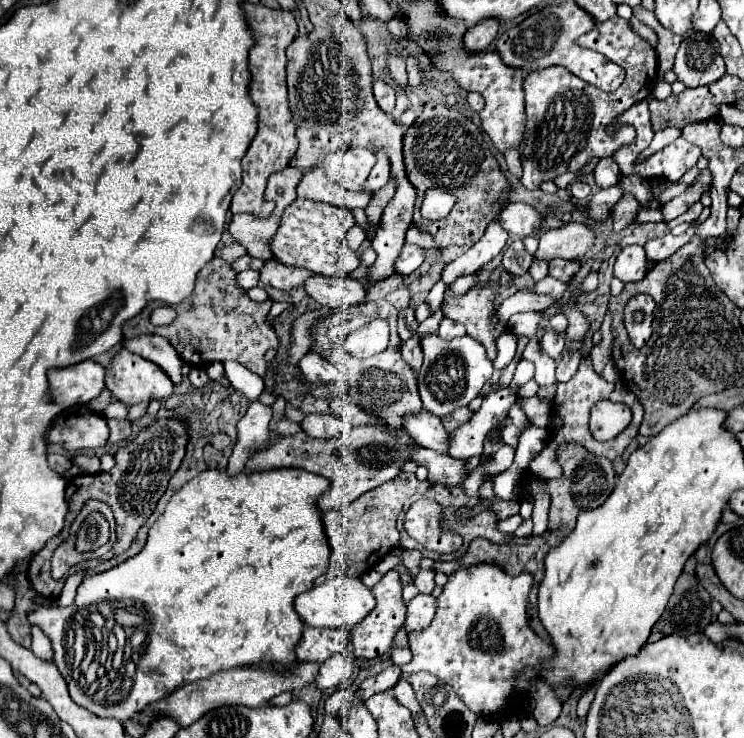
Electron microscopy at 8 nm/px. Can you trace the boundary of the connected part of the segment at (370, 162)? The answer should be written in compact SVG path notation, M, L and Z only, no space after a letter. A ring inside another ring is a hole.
M349 148L325 156L323 170L329 180L349 192L365 192L365 180L375 166L375 154L367 148ZM363 188L363 190L361 190Z

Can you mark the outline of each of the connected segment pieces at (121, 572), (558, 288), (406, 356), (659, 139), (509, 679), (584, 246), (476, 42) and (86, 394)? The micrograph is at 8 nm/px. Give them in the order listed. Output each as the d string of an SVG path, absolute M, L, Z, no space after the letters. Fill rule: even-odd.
M295 468L237 474L233 478L225 470L201 472L173 494L163 516L149 528L147 542L137 556L111 570L87 576L77 588L71 606L31 612L29 622L39 626L51 640L55 666L67 680L73 702L95 716L125 722L135 718L145 706L173 694L181 684L191 684L217 672L243 666L291 668L295 646L303 632L293 598L309 590L313 580L325 574L329 566L331 550L321 524L321 512L315 506L325 490L329 490L327 478ZM111 602L125 602L125 608L131 608L131 612L147 612L149 616L143 662L135 662L135 668L125 668L125 650L113 634L113 618L107 618L107 604Z
M547 276L547 278L543 278L543 280L541 280L541 282L537 282L537 286L533 288L533 292L543 292L543 294L553 294L553 296L557 296L557 298L561 298L565 290L567 290L567 288L563 286L563 282L555 280L553 276Z
M417 336L409 338L403 346L401 346L401 356L403 360L413 368L413 372L417 374L421 364L423 364L423 352L421 352L421 340Z
M667 127L664 130L656 132L649 147L639 155L639 160L642 161L648 158L671 142L674 142L680 136L681 131L673 127Z
M477 564L453 572L437 598L437 612L429 628L409 634L411 662L401 670L403 674L429 672L449 684L469 710L477 716L495 716L503 708L503 692L515 692L515 678L525 666L541 670L541 660L553 654L553 646L539 638L527 624L527 594L531 590L533 576L511 576L497 564Z
M573 224L561 226L557 230L549 230L539 236L539 245L534 254L537 260L579 259L593 248L595 232L589 224Z
M489 18L485 22L479 22L477 26L473 26L465 36L463 36L463 46L469 52L479 52L483 50L487 44L491 44L491 40L495 38L499 28L499 22Z
M85 360L63 370L49 370L51 396L61 408L87 404L105 388L105 368L95 360Z

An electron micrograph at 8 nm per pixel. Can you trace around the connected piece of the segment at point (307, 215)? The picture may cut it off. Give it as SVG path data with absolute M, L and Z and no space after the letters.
M297 198L281 216L277 236L271 240L277 260L289 266L307 268L317 274L345 278L361 266L361 258L347 246L347 230L355 224L353 212L349 208L331 206L325 202L315 202L307 198Z

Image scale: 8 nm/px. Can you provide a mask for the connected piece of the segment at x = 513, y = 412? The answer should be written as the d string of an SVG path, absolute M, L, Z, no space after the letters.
M513 402L513 404L511 404L511 408L509 408L509 412L507 412L507 416L511 418L511 422L513 422L515 426L525 428L525 424L527 424L527 416L525 416L525 412L523 412L521 404Z

